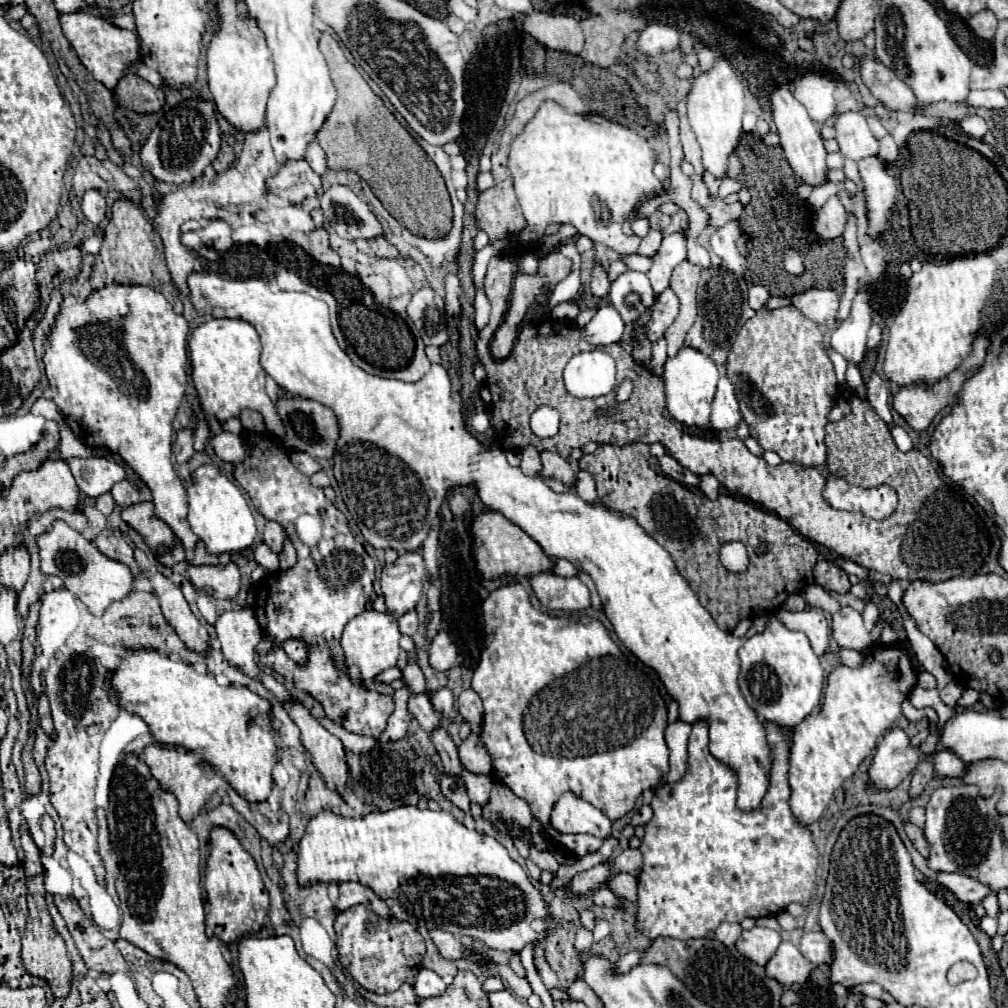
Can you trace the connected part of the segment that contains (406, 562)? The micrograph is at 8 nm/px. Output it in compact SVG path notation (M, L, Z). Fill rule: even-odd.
M418 551L404 553L394 563L384 565L380 581L388 613L400 617L406 611L414 609L422 595L424 579L426 579L426 567Z

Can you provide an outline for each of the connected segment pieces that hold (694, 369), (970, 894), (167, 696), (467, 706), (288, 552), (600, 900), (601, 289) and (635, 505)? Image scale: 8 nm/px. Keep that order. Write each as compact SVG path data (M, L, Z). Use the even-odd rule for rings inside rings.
M682 347L676 357L668 359L664 365L664 387L666 387L666 407L670 415L686 425L696 425L696 427L706 427L712 429L710 425L710 411L712 411L712 399L716 393L718 385L718 367L716 363L700 353L698 349L692 347Z
M938 873L938 883L948 887L962 903L980 903L990 891L986 883L960 873Z
M136 649L132 655L124 657L118 669L114 671L114 675L110 677L110 685L120 691L120 705L126 711L140 715L148 723L158 743L180 745L190 751L202 753L202 757L210 765L218 767L218 773L246 801L268 799L274 785L272 769L278 763L278 745L274 741L274 729L270 723L270 711L272 711L270 701L256 695L248 687L236 687L236 685L222 687L216 683L216 679L210 673L198 673L192 665L186 665L182 661L172 661L170 657L148 649Z
M464 689L458 697L458 711L460 715L470 721L472 731L480 733L480 725L482 725L482 699L478 697L478 693L474 689Z
M288 537L284 541L282 551L278 553L278 559L280 559L280 569L290 569L296 563L296 549L294 549L294 545L292 545L292 541Z
M602 887L594 893L594 903L596 905L604 905L604 907L622 907L622 899L618 895L614 895L610 889Z
M594 263L592 267L592 287L596 289L596 297L602 297L602 295L608 295L608 289L610 289L610 283L608 283L608 277L606 277L606 267L602 263Z
M628 443L624 447L602 445L594 453L580 459L580 469L594 475L596 493L606 507L632 515L644 527L644 531L672 555L678 571L690 581L692 589L700 597L700 603L712 613L718 627L732 631L738 621L752 617L754 613L774 611L776 607L780 609L788 595L800 591L800 585L804 581L812 583L812 567L818 561L818 551L808 539L796 533L788 525L788 521L728 493L722 493L716 501L708 501L708 497L698 497L682 483L666 475L658 475L654 469L650 469L648 459L650 451L646 443ZM728 541L740 541L748 547L750 565L744 573L730 573L720 563L720 547Z

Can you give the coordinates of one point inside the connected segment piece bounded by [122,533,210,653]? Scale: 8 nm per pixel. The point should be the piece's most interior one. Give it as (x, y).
(174, 606)

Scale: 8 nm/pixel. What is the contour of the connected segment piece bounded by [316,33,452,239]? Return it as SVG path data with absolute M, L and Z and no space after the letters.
M330 33L322 35L320 51L326 57L332 83L338 91L338 99L334 103L334 109L326 117L326 123L322 125L322 131L318 131L318 135L316 135L316 141L326 151L328 169L358 173L372 187L374 195L380 199L384 209L400 225L404 225L410 233L414 233L418 237L424 237L424 239L442 239L452 229L452 201L450 201L448 189L444 185L444 179L442 179L438 167L426 155L426 151L416 143L416 139L398 123L398 119L384 105L384 101L370 89L366 79L362 79L358 69L346 59L346 55L340 49L338 41Z

